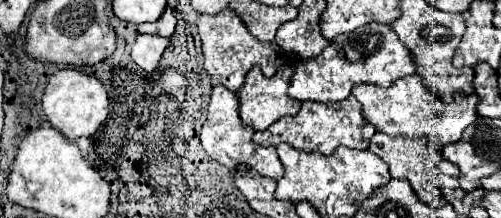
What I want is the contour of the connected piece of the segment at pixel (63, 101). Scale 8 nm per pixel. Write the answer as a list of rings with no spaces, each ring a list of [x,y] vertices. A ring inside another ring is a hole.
[[[65,68],[55,72],[47,80],[47,86],[41,98],[41,108],[47,122],[53,128],[57,128],[67,140],[77,140],[81,136],[89,138],[99,130],[99,126],[105,122],[109,114],[109,98],[107,98],[105,86],[97,78],[73,68]]]

